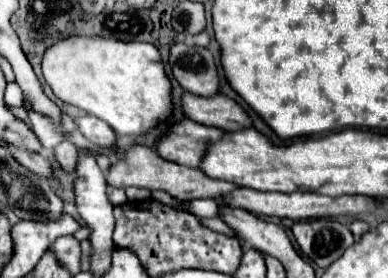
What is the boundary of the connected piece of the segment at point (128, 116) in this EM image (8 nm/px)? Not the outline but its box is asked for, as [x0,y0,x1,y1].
[41,35,171,137]

